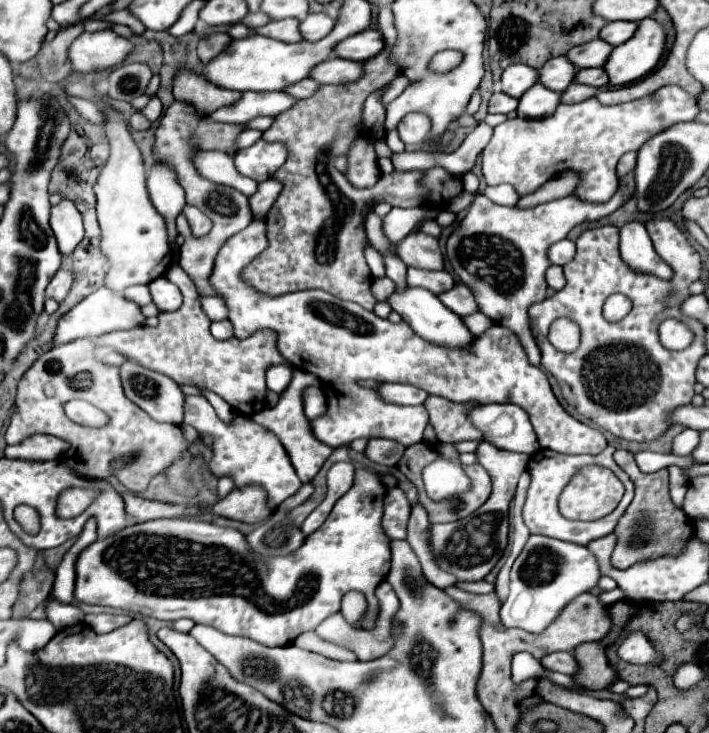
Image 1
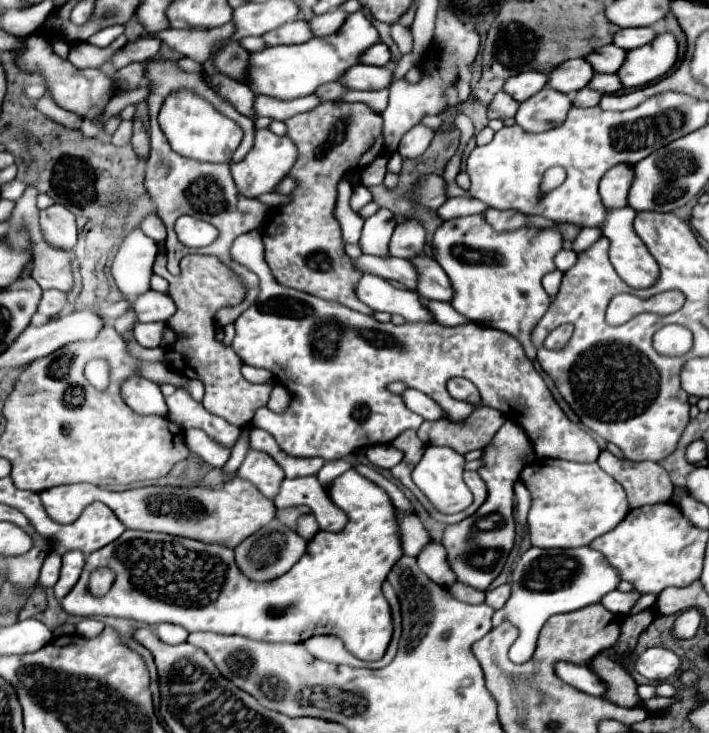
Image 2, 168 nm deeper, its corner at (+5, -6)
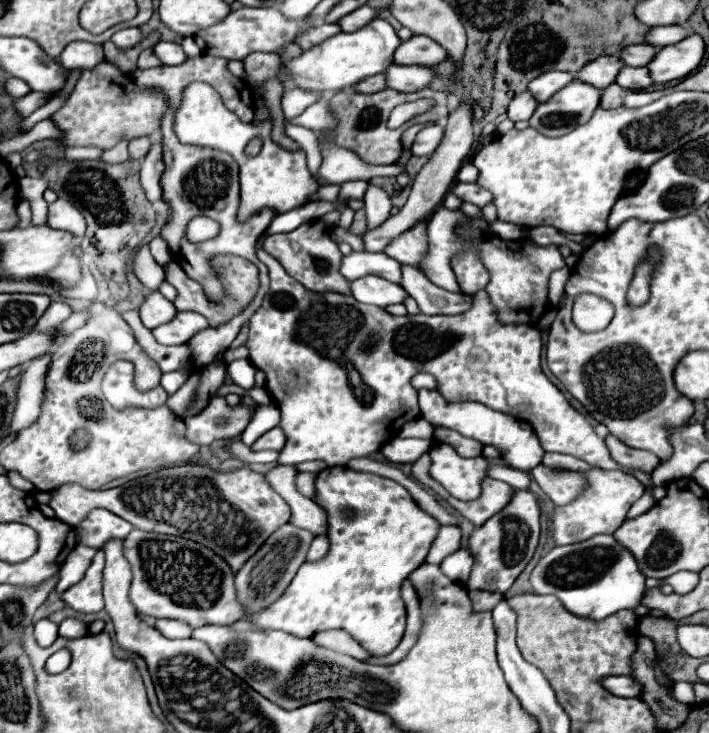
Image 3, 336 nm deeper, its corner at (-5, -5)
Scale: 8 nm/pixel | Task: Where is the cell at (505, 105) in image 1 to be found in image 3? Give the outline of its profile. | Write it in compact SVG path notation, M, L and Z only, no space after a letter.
M524 92L524 94L516 96L510 102L510 106L508 106L508 118L512 122L516 122L516 120L530 120L530 116L538 108L538 104L540 102L536 102L536 98L530 92Z

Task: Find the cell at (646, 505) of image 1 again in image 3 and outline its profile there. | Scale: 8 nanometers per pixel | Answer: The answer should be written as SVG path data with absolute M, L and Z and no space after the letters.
M612 434L606 436L606 446L612 454L612 458L622 464L622 466L628 466L628 468L642 468L644 472L652 472L658 464L660 464L660 458L648 450L636 450L636 448L630 448L626 446L624 442L620 442L618 438L614 438Z

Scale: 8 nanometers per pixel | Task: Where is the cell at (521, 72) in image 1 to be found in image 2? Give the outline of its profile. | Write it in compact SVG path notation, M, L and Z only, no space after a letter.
M526 71L526 73L518 73L510 77L504 83L504 91L512 95L516 101L526 101L534 93L538 93L546 85L546 81L548 81L548 75L538 71Z

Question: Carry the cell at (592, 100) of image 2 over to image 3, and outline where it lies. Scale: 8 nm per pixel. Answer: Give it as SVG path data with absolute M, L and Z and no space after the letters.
M612 84L612 86L604 88L600 106L602 106L602 108L618 108L618 106L622 106L624 96L626 96L626 90L624 90L624 88L620 88L618 84Z

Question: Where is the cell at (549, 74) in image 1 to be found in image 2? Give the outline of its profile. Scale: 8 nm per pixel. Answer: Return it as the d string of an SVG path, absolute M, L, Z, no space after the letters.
M568 59L550 73L548 85L560 93L574 93L586 87L592 75L594 69L586 63L586 59Z

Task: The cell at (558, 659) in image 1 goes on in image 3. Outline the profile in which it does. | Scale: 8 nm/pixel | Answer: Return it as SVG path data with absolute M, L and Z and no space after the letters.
M610 676L604 678L606 690L610 690L614 696L624 696L624 698L640 698L642 684L636 682L632 676Z

